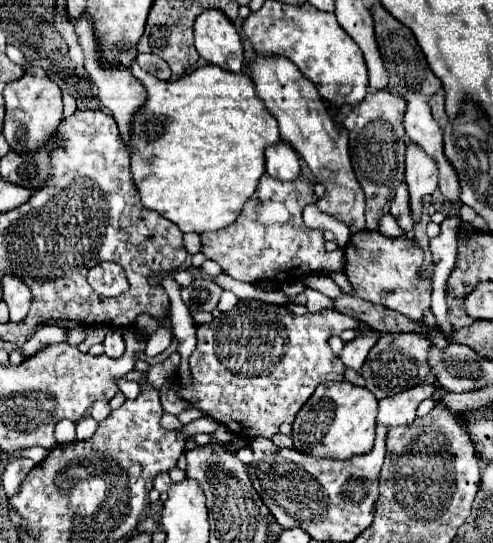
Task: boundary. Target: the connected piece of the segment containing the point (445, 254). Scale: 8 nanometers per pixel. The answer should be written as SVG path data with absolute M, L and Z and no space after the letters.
M448 217L440 223L440 235L430 239L430 251L434 257L434 277L432 277L432 313L436 323L442 327L444 333L452 333L454 327L448 319L448 305L446 305L446 283L456 265L456 245L458 245L458 229L460 219Z

